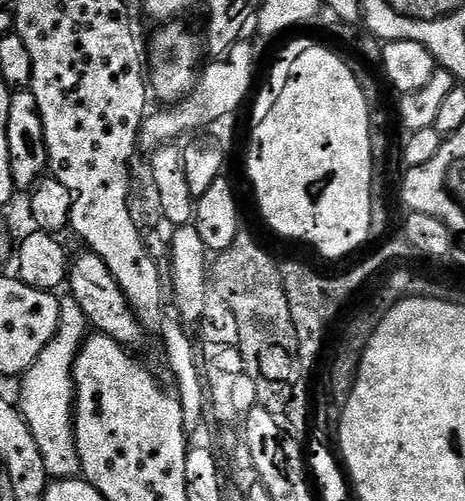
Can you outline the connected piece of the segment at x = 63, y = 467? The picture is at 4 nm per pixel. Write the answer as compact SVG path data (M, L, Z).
M61 297L56 335L46 348L42 348L42 356L38 356L36 363L19 379L18 409L30 428L30 436L34 436L34 444L38 444L44 471L52 480L67 480L80 474L74 421L76 381L72 379L72 369L76 367L76 358L89 333L90 327L82 308L78 308L72 297Z

